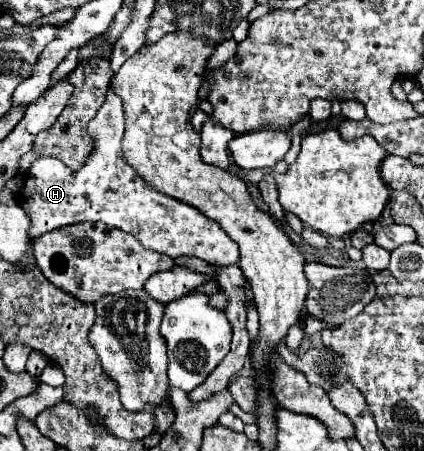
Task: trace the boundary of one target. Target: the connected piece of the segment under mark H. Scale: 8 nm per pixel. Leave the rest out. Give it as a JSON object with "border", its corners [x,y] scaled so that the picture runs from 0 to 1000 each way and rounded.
{"border":[[[257,191],[243,235],[210,266],[219,337],[205,346],[200,364],[182,381],[163,377],[149,359],[134,359],[130,350],[92,350],[73,364],[50,421],[50,461],[73,483],[73,528],[163,497],[238,488],[252,501],[314,519],[342,550],[394,563],[403,572],[446,563],[512,590],[554,585],[564,576],[559,541],[517,506],[512,492],[493,488],[455,457],[427,452],[427,443],[399,439],[394,430],[361,421],[295,359],[295,341],[285,333],[290,293],[290,226]]]}

